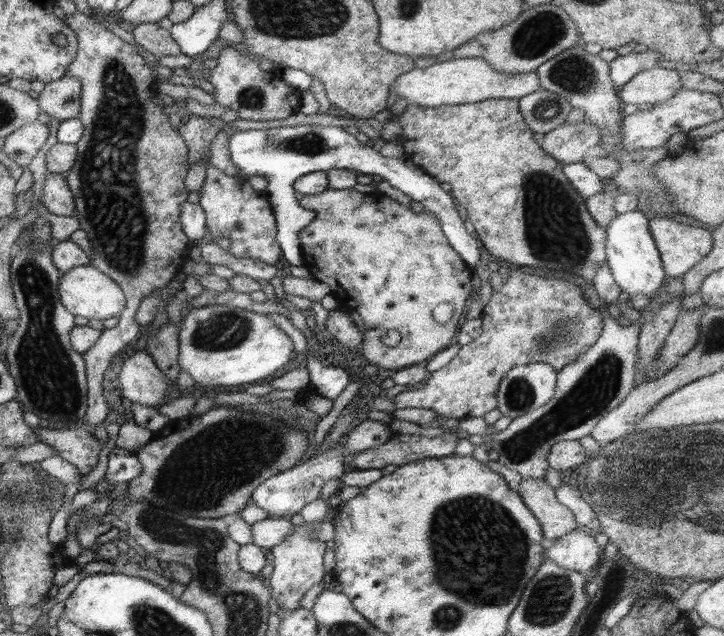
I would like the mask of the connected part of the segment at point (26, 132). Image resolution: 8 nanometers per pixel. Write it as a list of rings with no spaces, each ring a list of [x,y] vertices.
[[[35,121],[15,129],[4,138],[1,150],[20,167],[26,168],[48,136],[48,127]]]

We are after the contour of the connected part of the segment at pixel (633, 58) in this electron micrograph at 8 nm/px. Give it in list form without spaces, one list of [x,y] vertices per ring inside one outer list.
[[[645,50],[641,53],[628,53],[623,56],[617,55],[608,64],[609,78],[611,78],[613,86],[620,88],[638,72],[643,72],[662,64],[661,56],[657,52],[653,52],[653,50]]]

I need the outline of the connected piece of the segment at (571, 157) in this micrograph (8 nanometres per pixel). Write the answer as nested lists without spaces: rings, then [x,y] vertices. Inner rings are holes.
[[[587,119],[577,123],[563,123],[544,133],[541,148],[553,160],[563,165],[582,162],[585,151],[592,146],[599,145],[599,129],[589,125]]]

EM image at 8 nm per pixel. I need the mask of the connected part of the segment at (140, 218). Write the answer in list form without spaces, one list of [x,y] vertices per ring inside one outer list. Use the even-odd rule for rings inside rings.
[[[54,5],[52,14],[63,23],[67,24],[67,28],[74,33],[76,37],[76,48],[77,53],[75,53],[75,57],[73,57],[73,61],[71,64],[67,65],[67,70],[65,71],[65,75],[73,76],[79,79],[80,86],[80,110],[78,119],[79,122],[83,125],[83,132],[81,135],[81,139],[76,142],[76,150],[77,155],[73,166],[68,170],[66,174],[64,174],[65,182],[67,183],[68,189],[71,191],[73,197],[73,204],[75,206],[75,217],[78,220],[78,224],[80,229],[85,232],[87,238],[90,243],[90,262],[93,267],[95,267],[99,272],[102,272],[105,276],[108,276],[117,286],[120,286],[122,290],[125,306],[124,309],[120,312],[118,316],[118,323],[109,329],[103,329],[101,334],[99,334],[99,338],[97,338],[97,342],[86,350],[81,355],[83,357],[85,363],[85,380],[87,385],[87,410],[84,414],[85,422],[87,424],[91,424],[91,426],[97,426],[99,423],[103,423],[105,420],[105,416],[108,414],[108,406],[105,400],[105,397],[102,395],[102,384],[103,382],[103,374],[105,374],[105,370],[109,370],[109,363],[111,359],[119,350],[126,347],[130,342],[135,341],[135,339],[139,336],[139,325],[135,323],[135,312],[139,306],[139,302],[144,296],[147,296],[149,292],[153,292],[156,288],[161,288],[165,284],[167,284],[171,279],[174,279],[180,276],[183,263],[185,258],[187,258],[189,254],[189,248],[191,243],[189,240],[186,240],[185,233],[181,230],[180,218],[179,218],[179,207],[181,207],[181,203],[187,198],[187,190],[185,190],[185,183],[183,180],[186,176],[187,168],[187,145],[183,142],[181,135],[177,130],[173,129],[169,124],[168,116],[161,114],[162,108],[157,106],[157,104],[153,104],[151,102],[151,94],[156,92],[156,84],[151,75],[151,70],[147,66],[147,63],[143,61],[143,58],[133,52],[132,46],[120,40],[115,34],[112,34],[109,30],[99,22],[95,22],[91,17],[83,14],[79,14],[74,12],[70,16],[66,16],[64,12],[59,9],[56,5]]]

